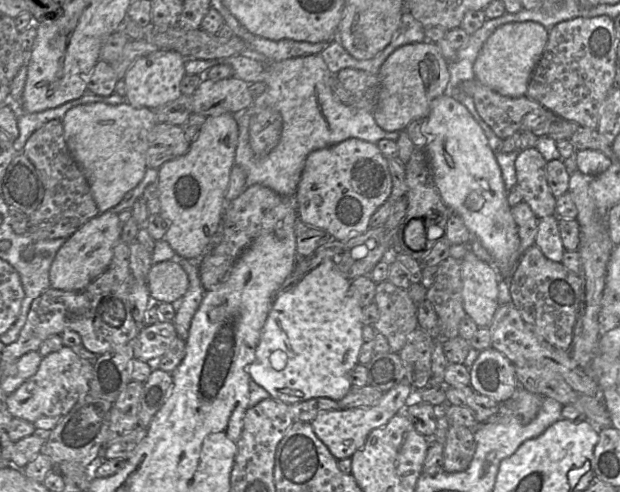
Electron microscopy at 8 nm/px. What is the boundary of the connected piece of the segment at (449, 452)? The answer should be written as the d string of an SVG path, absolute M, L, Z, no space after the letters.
M451 425L444 444L443 470L449 473L466 470L475 450L474 433L465 426Z

